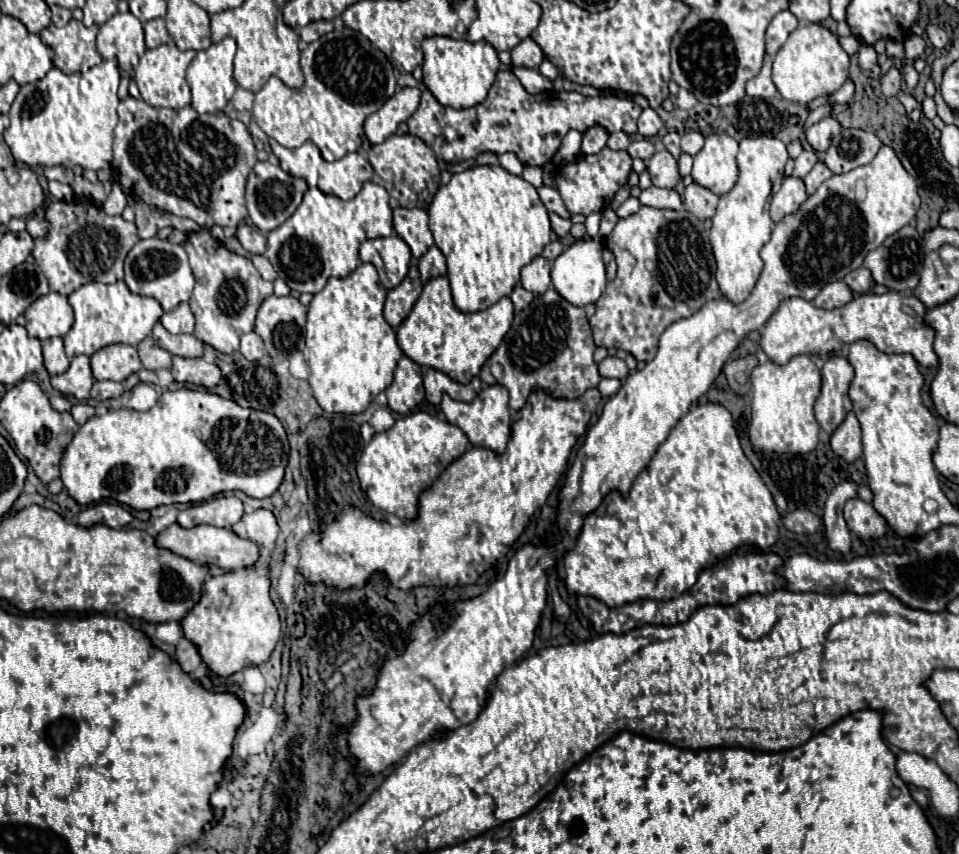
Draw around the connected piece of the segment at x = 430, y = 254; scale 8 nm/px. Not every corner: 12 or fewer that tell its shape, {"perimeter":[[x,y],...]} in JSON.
{"perimeter":[[432,246],[420,260],[422,282],[446,274],[446,256]]}

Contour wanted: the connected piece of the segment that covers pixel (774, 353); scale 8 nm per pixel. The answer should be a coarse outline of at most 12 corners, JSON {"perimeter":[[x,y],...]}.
{"perimeter":[[898,292],[834,310],[788,298],[760,350],[774,364],[856,340],[938,364],[926,308]]}

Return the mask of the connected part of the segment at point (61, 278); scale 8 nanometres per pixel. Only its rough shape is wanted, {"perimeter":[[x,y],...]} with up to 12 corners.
{"perimeter":[[54,202],[32,256],[50,290],[124,278],[136,224]]}

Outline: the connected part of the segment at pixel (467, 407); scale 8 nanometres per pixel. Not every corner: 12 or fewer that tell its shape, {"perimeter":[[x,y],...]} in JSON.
{"perimeter":[[484,386],[468,404],[444,396],[450,424],[472,446],[506,450],[508,390]]}

